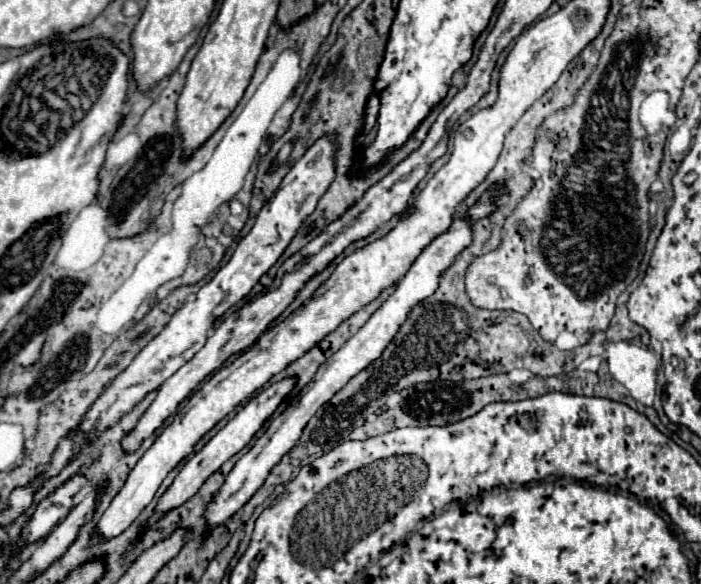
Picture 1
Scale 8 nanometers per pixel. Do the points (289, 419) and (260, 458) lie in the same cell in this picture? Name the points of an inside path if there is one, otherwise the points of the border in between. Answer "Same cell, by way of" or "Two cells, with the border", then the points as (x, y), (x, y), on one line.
Same cell, by way of (262, 457)

